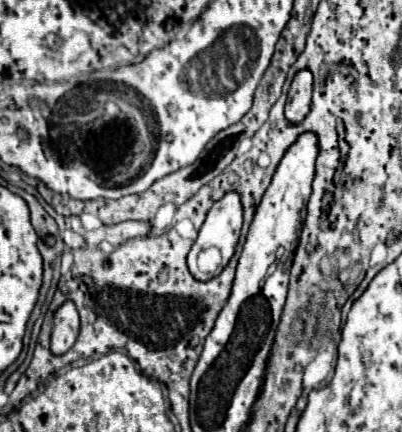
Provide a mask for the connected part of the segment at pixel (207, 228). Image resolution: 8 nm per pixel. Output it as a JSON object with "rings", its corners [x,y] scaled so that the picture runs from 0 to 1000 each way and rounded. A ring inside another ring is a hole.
{"rings":[[[585,444],[560,449],[550,463],[540,463],[530,472],[530,481],[520,486],[520,495],[490,542],[490,556],[465,593],[470,625],[490,648],[515,653],[520,644],[540,639],[565,616],[565,606],[585,588],[585,574],[595,560],[600,514],[604,514],[604,481],[600,481],[600,458]],[[520,569],[535,569],[550,583],[555,602],[530,634],[505,634],[500,625],[490,625],[490,593],[505,574],[520,574]]]}

